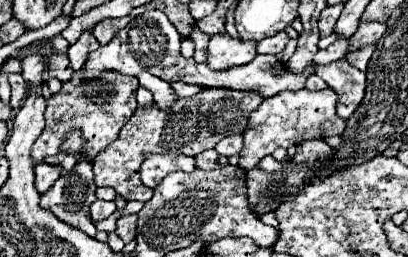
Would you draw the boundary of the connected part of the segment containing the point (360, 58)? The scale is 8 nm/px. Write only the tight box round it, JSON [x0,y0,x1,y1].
[345,45,375,71]

